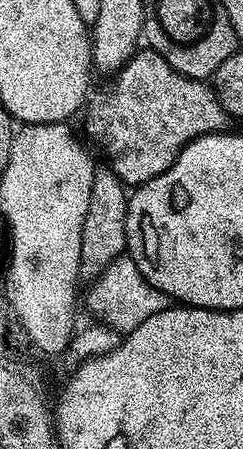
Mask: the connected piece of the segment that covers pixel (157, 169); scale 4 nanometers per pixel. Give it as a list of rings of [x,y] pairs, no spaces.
[[[134,52],[133,57],[119,69],[112,80],[113,85],[106,92],[94,91],[88,97],[89,125],[85,132],[105,147],[108,167],[127,186],[146,184],[151,178],[163,174],[195,138],[206,136],[208,132],[222,131],[226,127],[225,111],[212,87],[204,80],[192,80],[179,74],[158,52]]]

